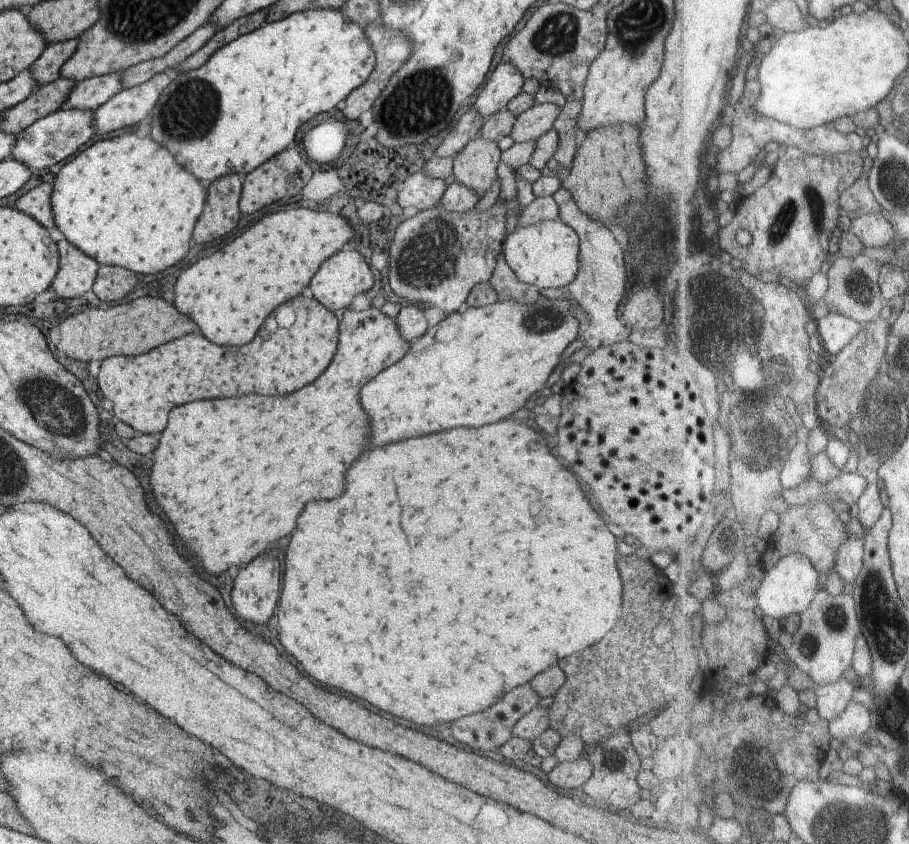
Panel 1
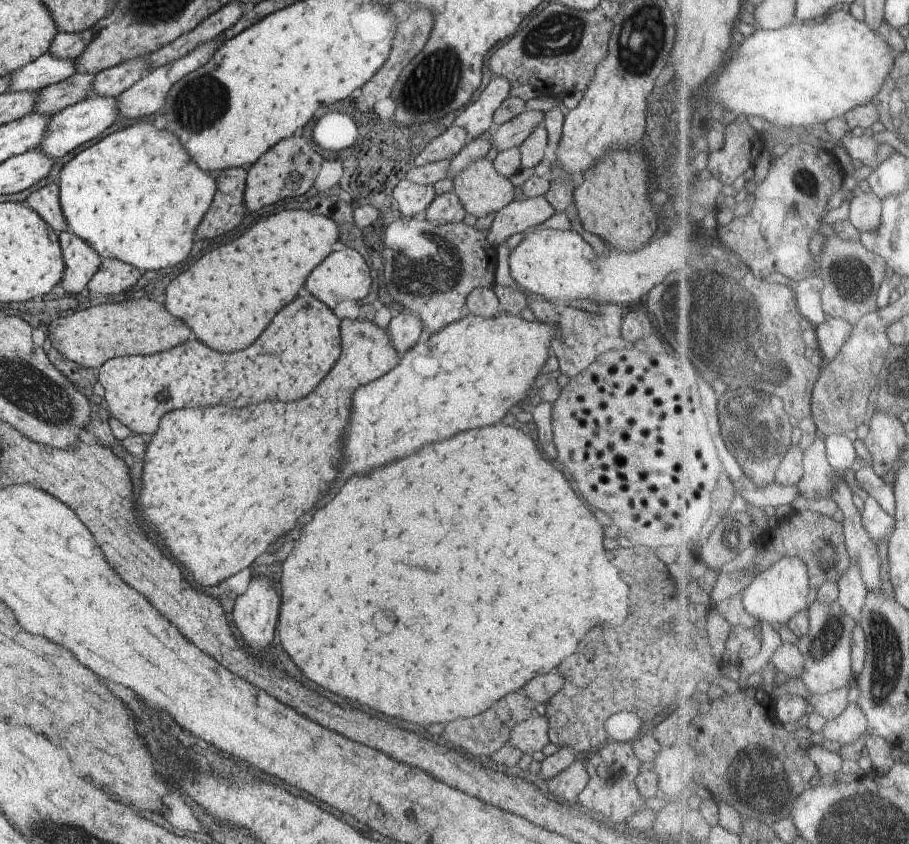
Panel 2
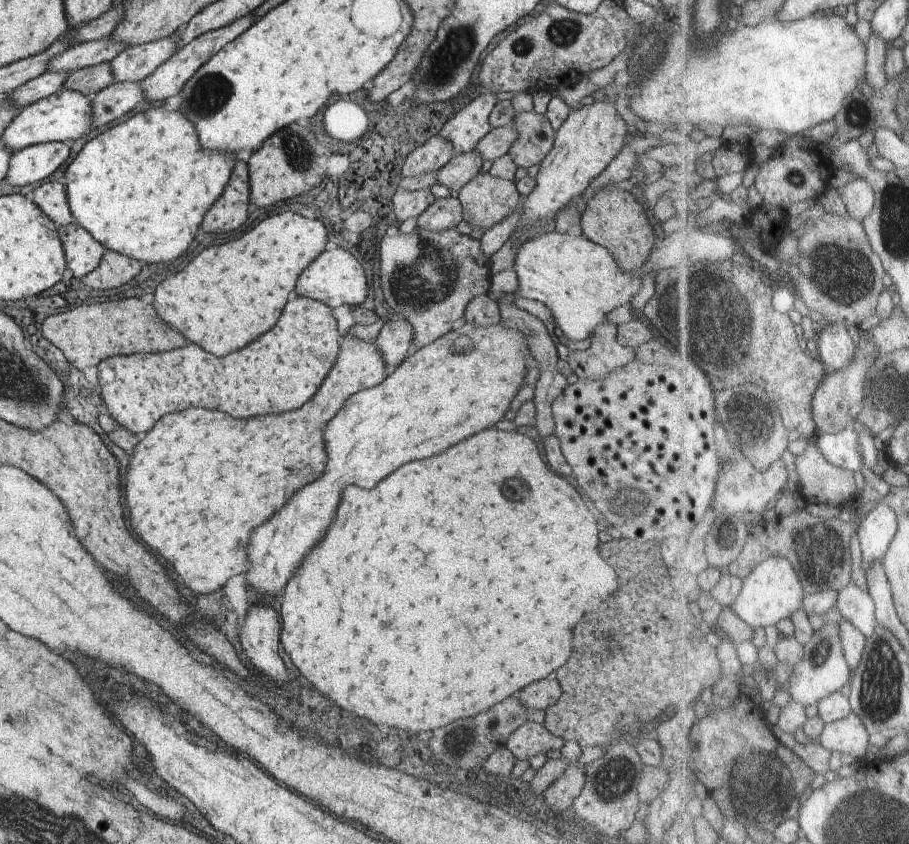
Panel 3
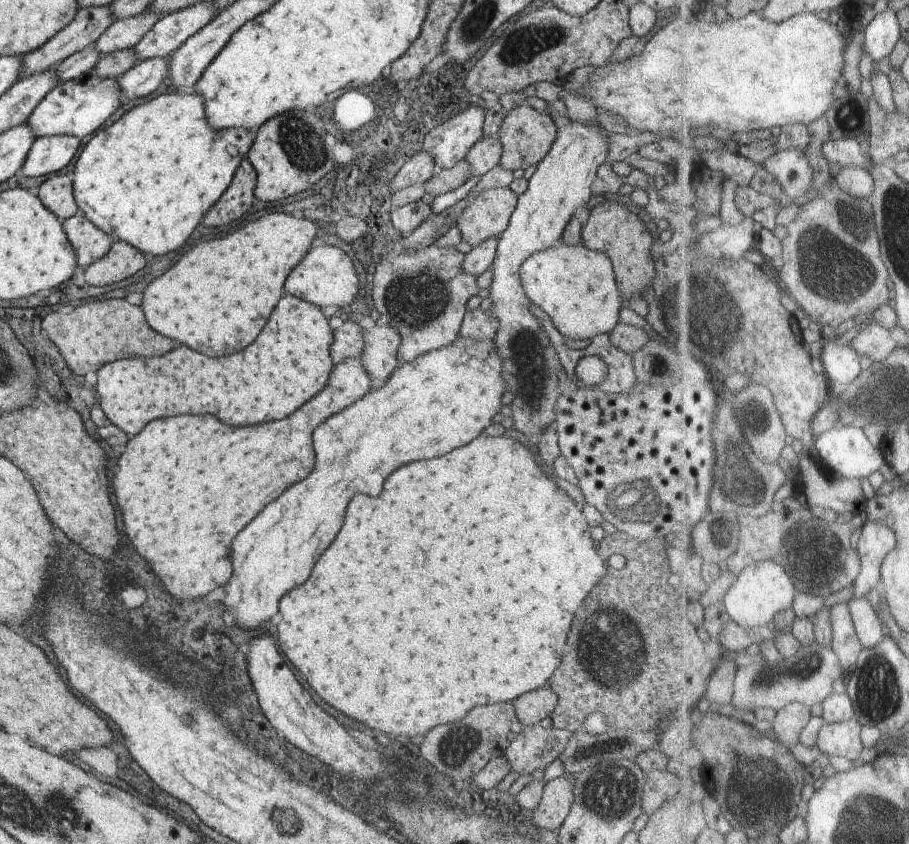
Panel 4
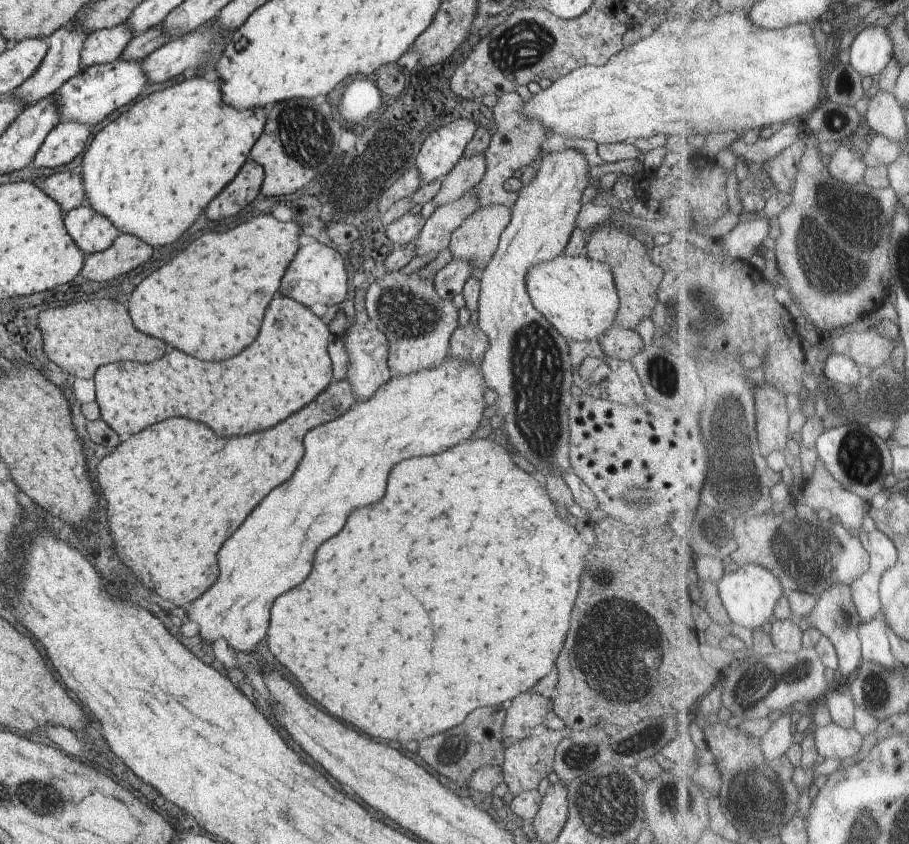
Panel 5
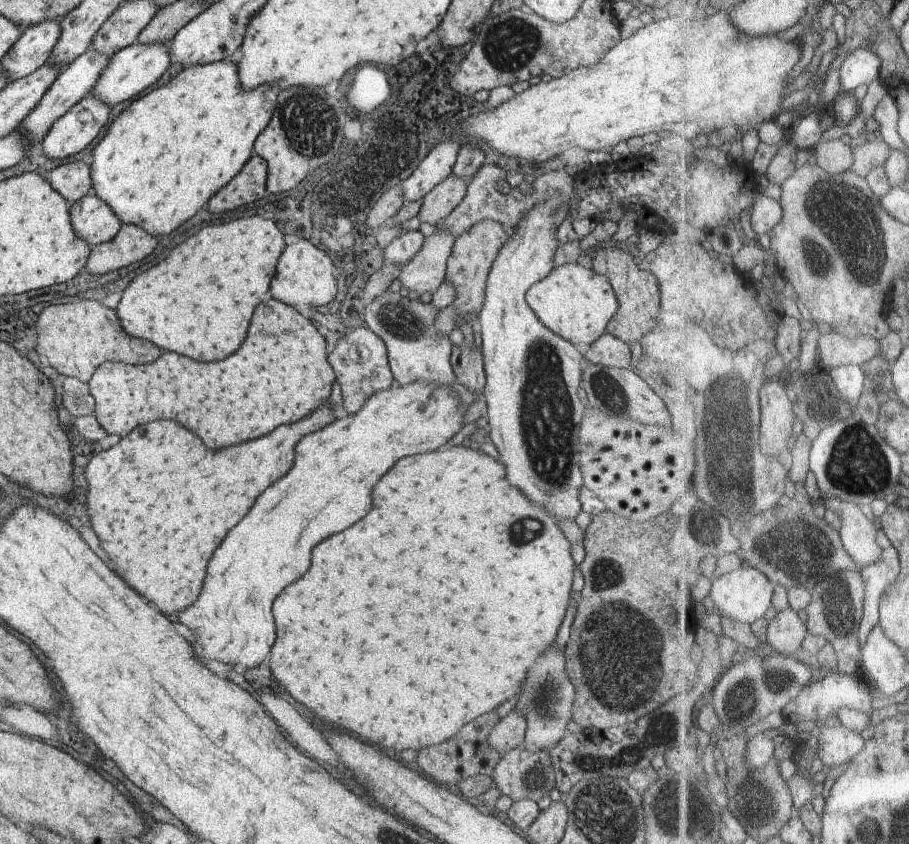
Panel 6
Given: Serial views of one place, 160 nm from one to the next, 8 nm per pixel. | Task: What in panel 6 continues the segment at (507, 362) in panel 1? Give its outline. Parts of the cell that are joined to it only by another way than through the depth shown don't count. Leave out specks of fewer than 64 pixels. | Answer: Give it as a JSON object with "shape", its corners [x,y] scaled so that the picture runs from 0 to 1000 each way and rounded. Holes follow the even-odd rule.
{"shape":[[[435,450],[431,451],[428,459],[424,462],[410,466],[402,476],[400,480],[389,489],[382,489],[376,496],[369,496],[364,502],[360,502],[358,507],[336,514],[327,528],[325,528],[325,547],[322,555],[303,573],[298,573],[294,581],[287,583],[287,588],[281,592],[281,597],[276,600],[276,604],[261,618],[261,623],[245,637],[245,642],[237,649],[237,654],[232,656],[230,666],[228,666],[228,682],[223,690],[223,697],[219,701],[219,709],[206,720],[204,727],[197,727],[197,737],[199,739],[215,739],[215,754],[217,754],[217,763],[219,768],[223,768],[223,777],[234,780],[234,782],[245,782],[248,787],[267,787],[270,791],[281,791],[292,775],[296,773],[298,763],[300,763],[300,730],[298,730],[298,713],[300,709],[307,704],[307,699],[311,699],[314,694],[318,694],[320,690],[325,690],[327,685],[331,685],[336,680],[336,675],[340,673],[340,654],[342,649],[353,642],[355,637],[364,635],[366,630],[377,630],[382,623],[386,623],[391,616],[399,614],[399,609],[404,609],[404,604],[408,602],[408,578],[410,573],[435,550],[435,545],[448,539],[460,539],[468,536],[480,534],[487,528],[490,524],[497,519],[498,514],[508,506],[509,491],[515,481],[507,480],[506,474],[499,468],[499,462],[494,456],[485,454],[469,454],[468,451],[452,451],[444,456],[439,456]]]}

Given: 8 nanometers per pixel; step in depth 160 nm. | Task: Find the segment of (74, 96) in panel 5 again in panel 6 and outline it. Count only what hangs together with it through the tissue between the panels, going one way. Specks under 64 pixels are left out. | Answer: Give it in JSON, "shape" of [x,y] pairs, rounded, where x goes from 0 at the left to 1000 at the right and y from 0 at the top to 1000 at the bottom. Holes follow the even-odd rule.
{"shape":[[[149,50],[123,64],[97,111],[120,128],[124,123],[153,114],[160,104],[164,104],[166,100],[171,100],[175,95],[175,90],[188,75],[185,68],[185,55],[184,51],[156,53]]]}

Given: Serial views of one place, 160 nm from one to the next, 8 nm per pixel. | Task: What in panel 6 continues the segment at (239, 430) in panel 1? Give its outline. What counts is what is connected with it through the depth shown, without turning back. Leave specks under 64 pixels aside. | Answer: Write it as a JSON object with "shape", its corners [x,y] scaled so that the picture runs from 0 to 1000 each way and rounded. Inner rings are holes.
{"shape":[[[363,475],[353,477],[329,500],[305,505],[298,514],[283,521],[265,524],[237,536],[226,531],[215,514],[195,500],[177,498],[149,505],[149,509],[144,509],[120,533],[102,540],[91,559],[96,571],[98,616],[113,654],[124,661],[138,690],[168,713],[179,727],[190,727],[215,713],[223,692],[228,664],[239,645],[265,616],[265,611],[272,609],[281,590],[320,555],[327,521],[333,514],[351,509],[369,498],[366,485],[360,476]]]}

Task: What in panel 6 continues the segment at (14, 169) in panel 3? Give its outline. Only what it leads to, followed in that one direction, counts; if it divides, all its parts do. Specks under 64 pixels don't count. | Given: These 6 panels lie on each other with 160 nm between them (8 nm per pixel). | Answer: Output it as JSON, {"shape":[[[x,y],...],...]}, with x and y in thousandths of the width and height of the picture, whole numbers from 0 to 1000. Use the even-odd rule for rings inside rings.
{"shape":[[[94,113],[54,150],[44,166],[46,181],[52,187],[74,187],[89,180],[118,147],[121,129]]]}

